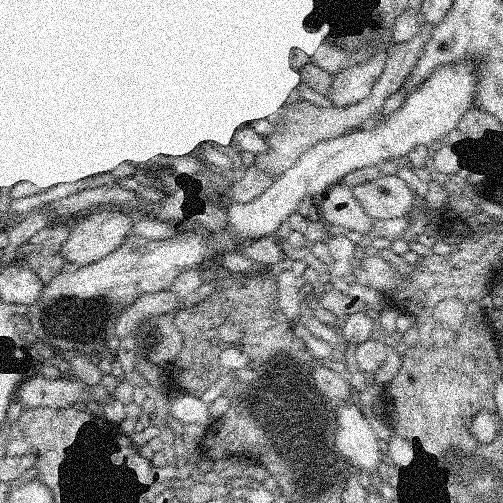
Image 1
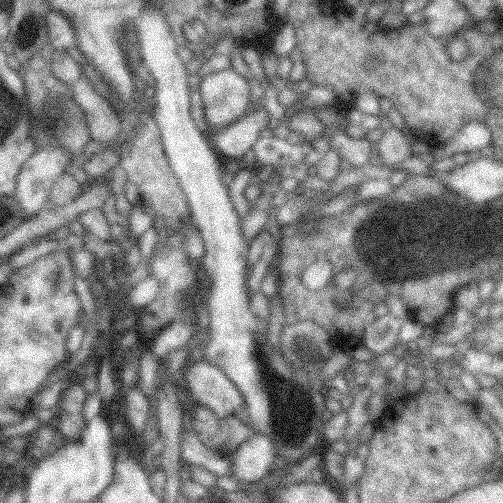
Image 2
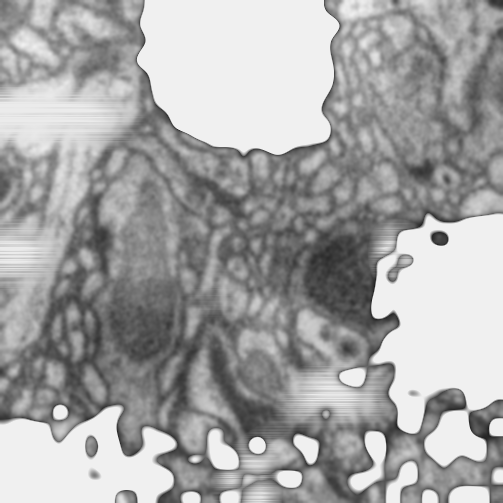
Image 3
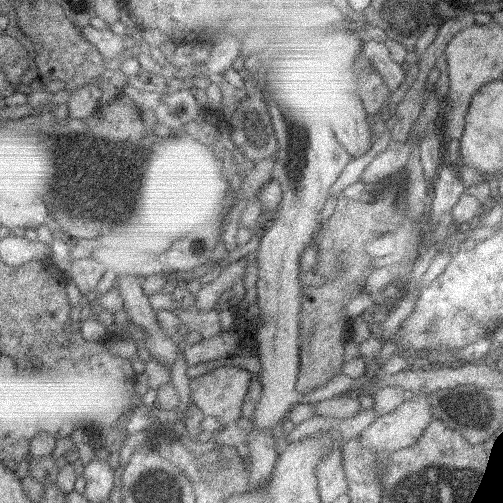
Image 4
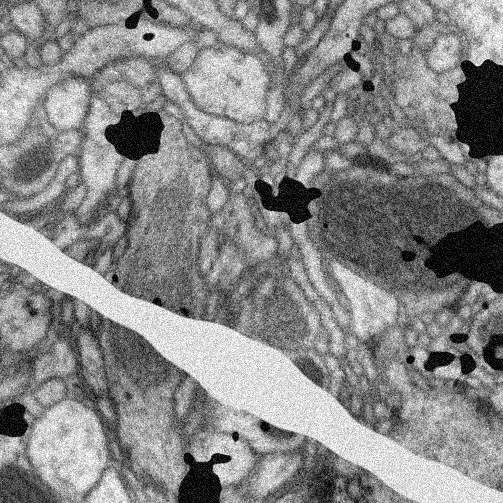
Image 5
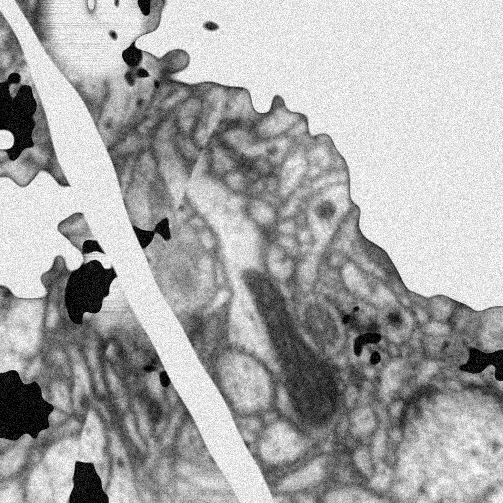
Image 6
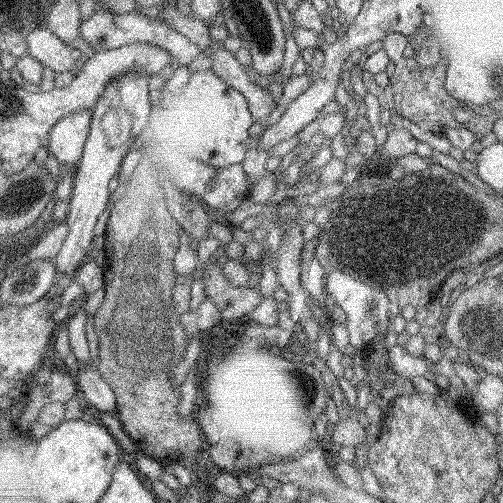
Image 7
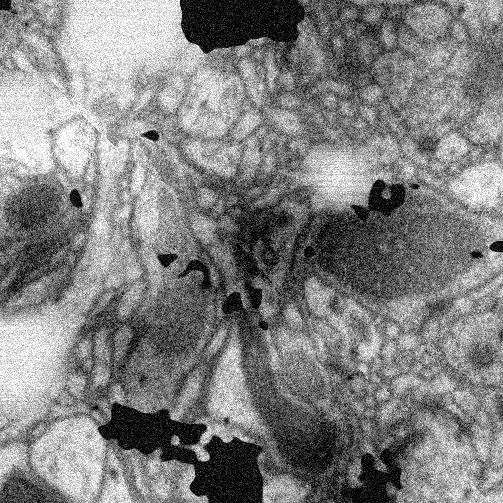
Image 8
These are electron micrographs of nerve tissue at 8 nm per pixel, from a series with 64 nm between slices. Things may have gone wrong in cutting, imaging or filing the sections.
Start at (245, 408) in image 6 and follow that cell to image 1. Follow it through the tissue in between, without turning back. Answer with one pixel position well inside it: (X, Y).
(95, 238)

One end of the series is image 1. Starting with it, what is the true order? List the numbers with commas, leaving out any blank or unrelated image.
1, 2, 4, 6, 8, 3, 7, 5

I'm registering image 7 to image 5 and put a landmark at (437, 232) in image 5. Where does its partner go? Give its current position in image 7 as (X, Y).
(428, 224)

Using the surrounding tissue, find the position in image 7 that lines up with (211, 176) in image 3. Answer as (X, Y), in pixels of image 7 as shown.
(202, 187)

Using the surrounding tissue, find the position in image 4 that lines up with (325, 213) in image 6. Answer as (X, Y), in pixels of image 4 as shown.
(201, 245)

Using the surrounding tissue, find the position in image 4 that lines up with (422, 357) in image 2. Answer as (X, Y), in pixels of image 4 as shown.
(149, 70)

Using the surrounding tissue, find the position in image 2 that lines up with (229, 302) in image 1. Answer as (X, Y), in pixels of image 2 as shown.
(288, 272)

